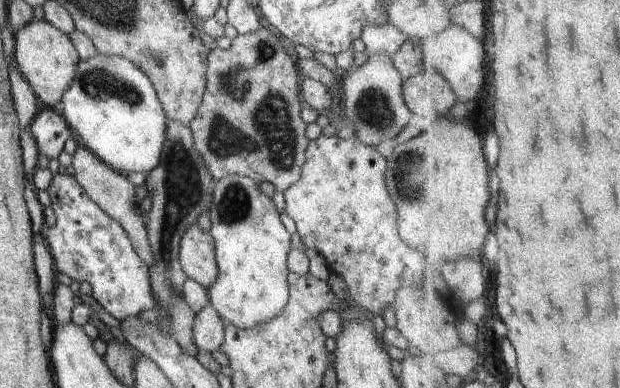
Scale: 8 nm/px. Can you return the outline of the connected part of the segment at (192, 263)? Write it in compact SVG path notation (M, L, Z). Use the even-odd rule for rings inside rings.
M198 223L189 226L189 230L183 234L183 238L181 239L179 252L180 263L186 274L186 278L191 278L191 280L198 282L205 288L213 286L213 282L219 276L215 253L215 244L211 233L201 229Z

